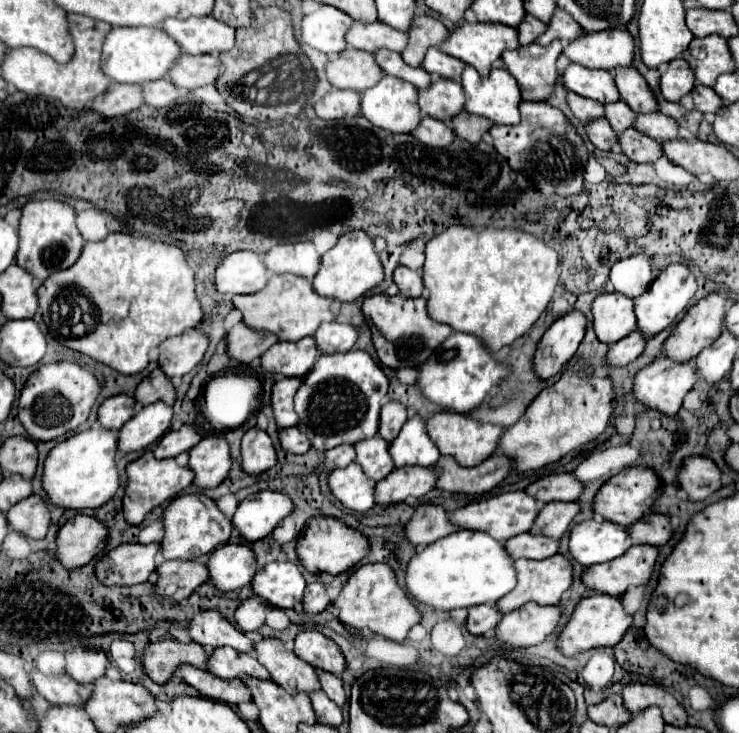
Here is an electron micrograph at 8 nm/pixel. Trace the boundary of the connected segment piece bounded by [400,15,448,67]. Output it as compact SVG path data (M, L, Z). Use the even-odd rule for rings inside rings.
M416 15L408 31L408 45L404 53L400 53L404 63L420 67L426 49L438 47L444 41L444 37L448 37L448 29L438 19L428 15Z

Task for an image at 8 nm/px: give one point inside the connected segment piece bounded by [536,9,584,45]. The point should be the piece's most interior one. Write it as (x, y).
(562, 26)

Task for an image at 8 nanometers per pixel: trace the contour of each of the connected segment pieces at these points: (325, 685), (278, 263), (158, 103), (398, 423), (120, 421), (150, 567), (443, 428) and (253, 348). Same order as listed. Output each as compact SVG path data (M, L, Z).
M318 671L318 681L322 685L322 691L338 705L342 707L346 703L346 695L344 695L344 687L342 687L342 679L334 673L326 673L326 671Z
M312 241L276 245L266 253L264 263L272 273L294 273L312 279L320 269L320 253Z
M156 79L140 83L144 93L144 103L150 107L170 107L178 99L178 89L168 79Z
M388 401L380 413L380 431L378 431L380 437L384 437L386 441L392 441L400 433L406 419L408 419L406 405L398 401Z
M118 393L100 405L98 421L108 429L122 429L122 425L134 417L134 407L136 407L134 395Z
M124 543L96 563L96 575L104 585L138 585L156 573L160 543Z
M442 411L436 413L432 419L428 419L426 423L428 435L430 439L436 443L436 447L440 449L442 455L452 455L456 457L456 461L460 465L480 465L480 461L488 459L496 449L498 449L498 441L502 437L502 427L500 425L492 425L492 423L480 423L468 415L460 415L456 411Z
M236 323L228 333L228 355L244 365L252 365L274 343L278 343L278 337L274 333L256 331L244 323Z

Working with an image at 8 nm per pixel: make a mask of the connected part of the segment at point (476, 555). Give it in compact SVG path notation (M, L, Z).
M462 529L452 533L452 537L444 537L424 547L412 557L406 571L406 587L414 599L440 611L496 603L516 587L514 557L488 533Z

